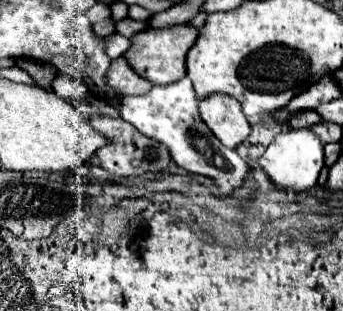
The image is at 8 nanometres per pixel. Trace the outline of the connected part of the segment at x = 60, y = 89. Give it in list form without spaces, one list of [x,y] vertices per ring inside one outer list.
[[[58,75],[52,81],[52,91],[62,99],[84,99],[88,93],[82,83],[78,83],[72,77],[64,77],[64,75]]]

